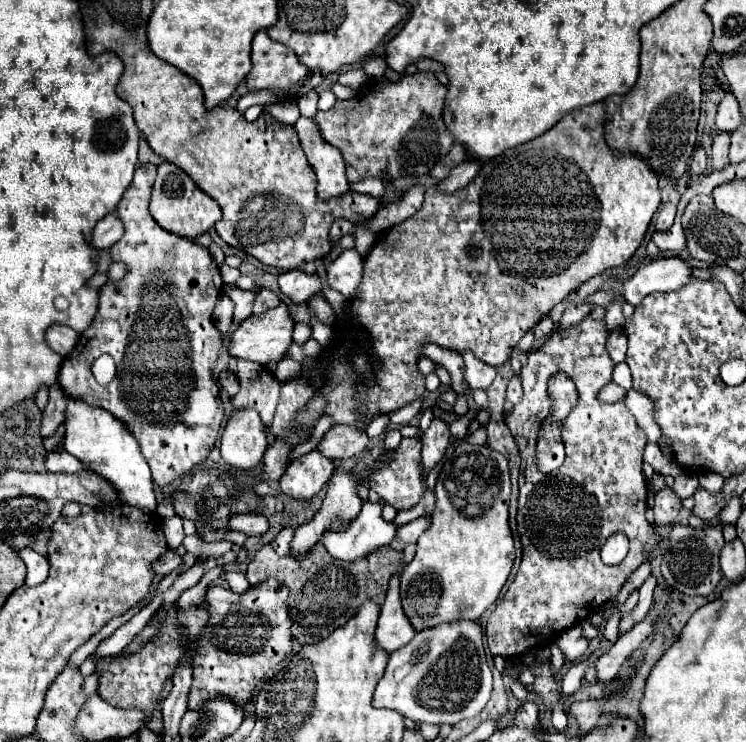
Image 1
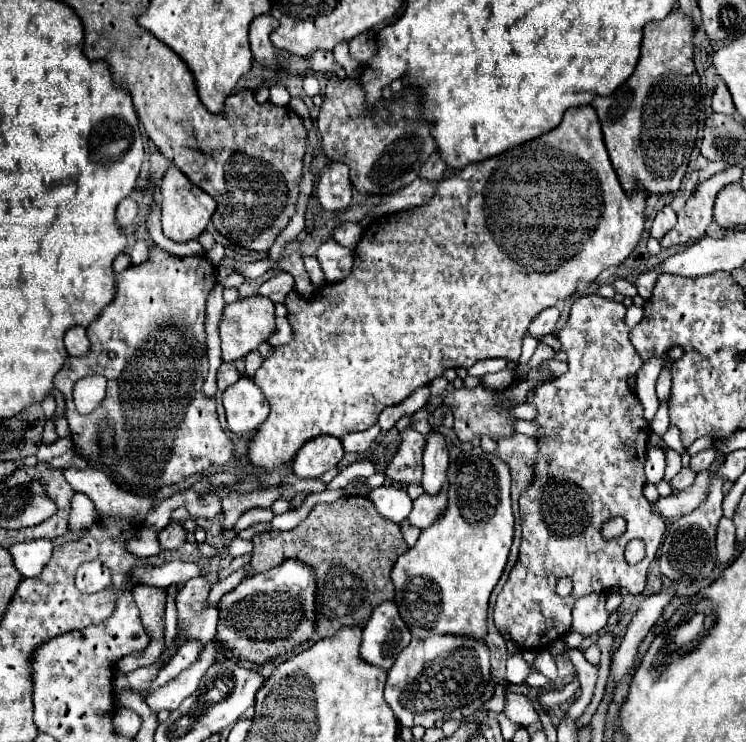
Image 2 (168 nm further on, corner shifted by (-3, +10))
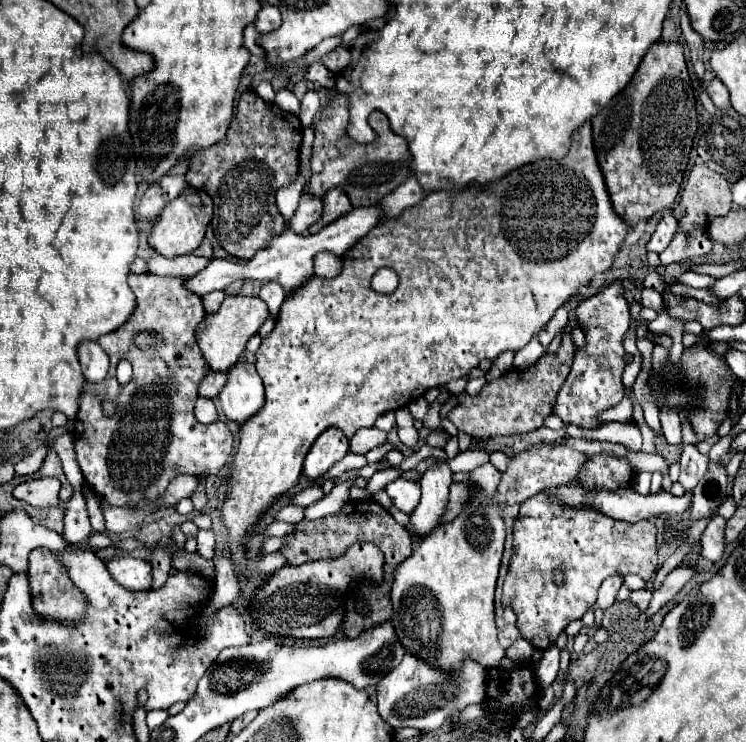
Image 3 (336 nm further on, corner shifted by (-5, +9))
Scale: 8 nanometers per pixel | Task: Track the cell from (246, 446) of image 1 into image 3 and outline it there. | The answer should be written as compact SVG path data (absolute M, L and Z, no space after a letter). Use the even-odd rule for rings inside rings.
M239 360L227 370L227 384L219 392L219 402L225 416L237 424L257 414L265 404L265 388L255 370L255 364Z

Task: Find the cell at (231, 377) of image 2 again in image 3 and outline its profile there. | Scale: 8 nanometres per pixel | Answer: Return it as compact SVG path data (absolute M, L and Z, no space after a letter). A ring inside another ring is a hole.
M209 372L203 382L199 384L199 396L205 396L205 398L215 398L219 394L219 390L225 386L227 382L227 374L223 372Z

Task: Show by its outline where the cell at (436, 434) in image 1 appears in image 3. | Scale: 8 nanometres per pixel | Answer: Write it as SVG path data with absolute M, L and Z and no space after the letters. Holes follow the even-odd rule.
M437 460L421 478L421 502L415 512L409 514L409 532L413 538L423 540L439 526L439 518L445 514L449 486L453 484L453 472L445 460Z

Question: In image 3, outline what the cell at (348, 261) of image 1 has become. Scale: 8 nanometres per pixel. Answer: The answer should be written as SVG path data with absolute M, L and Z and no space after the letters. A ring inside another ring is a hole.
M319 252L313 260L313 276L321 278L335 278L341 270L341 258L331 252Z

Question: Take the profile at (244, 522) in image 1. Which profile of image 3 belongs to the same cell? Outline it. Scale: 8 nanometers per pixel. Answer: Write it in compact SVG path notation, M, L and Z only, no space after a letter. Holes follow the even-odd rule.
M311 486L311 488L303 490L303 492L299 492L299 494L293 498L293 504L297 504L297 506L309 506L309 504L321 500L321 498L323 498L321 486Z

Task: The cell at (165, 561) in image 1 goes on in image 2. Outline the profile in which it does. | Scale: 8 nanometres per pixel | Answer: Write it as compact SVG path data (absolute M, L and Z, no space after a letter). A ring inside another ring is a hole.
M169 523L161 533L159 533L159 543L167 551L175 551L185 543L185 529L181 523Z

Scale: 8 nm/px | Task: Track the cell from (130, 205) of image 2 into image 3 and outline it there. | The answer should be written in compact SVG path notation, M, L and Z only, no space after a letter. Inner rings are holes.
M149 186L149 190L145 192L143 200L141 200L141 208L139 208L139 214L147 220L157 220L159 214L163 212L165 208L165 200L163 200L163 194L161 194L161 186Z

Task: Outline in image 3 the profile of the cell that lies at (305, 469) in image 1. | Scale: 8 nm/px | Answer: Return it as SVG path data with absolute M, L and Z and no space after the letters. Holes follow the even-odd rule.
M327 428L311 446L303 474L311 480L323 476L333 464L337 464L349 452L349 440L339 428Z

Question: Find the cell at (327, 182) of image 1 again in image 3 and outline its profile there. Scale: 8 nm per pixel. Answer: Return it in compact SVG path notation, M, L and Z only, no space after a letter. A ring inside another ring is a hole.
M339 188L329 190L327 196L323 198L323 214L321 214L321 218L309 228L309 234L317 234L323 226L335 222L335 220L341 218L343 214L349 214L351 210L353 210L353 208L351 208L351 204L349 204L349 198L347 198Z

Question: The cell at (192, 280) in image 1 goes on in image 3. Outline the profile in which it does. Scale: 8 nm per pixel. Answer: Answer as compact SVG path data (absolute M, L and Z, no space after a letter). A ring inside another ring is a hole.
M129 274L129 286L137 296L137 310L135 314L115 332L101 336L97 342L111 358L111 366L107 378L101 384L85 382L81 404L75 422L75 452L77 462L81 466L85 482L103 498L103 502L111 502L111 506L139 506L139 502L159 502L163 498L169 482L179 474L219 474L225 466L227 458L233 450L233 436L223 422L213 422L209 426L199 424L193 414L193 406L197 400L197 386L207 376L209 368L201 356L201 350L195 340L195 328L203 320L203 302L201 296L185 290L183 278L171 276L155 276L155 274ZM139 330L157 330L163 338L163 344L151 350L139 350L133 344L133 336ZM119 360L131 360L133 364L133 378L127 386L119 386L115 378L115 368ZM103 400L117 400L119 412L113 418L103 414L101 402Z

